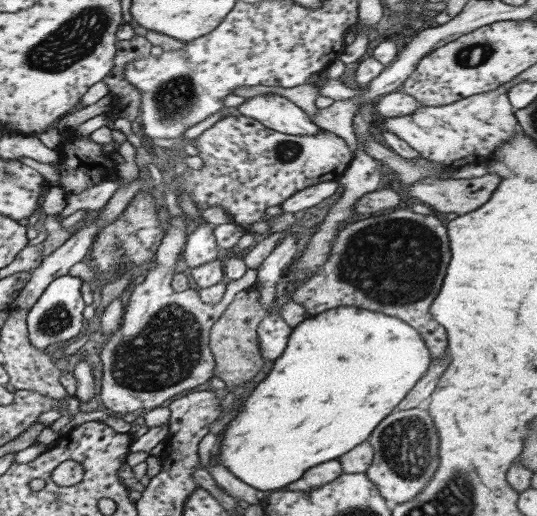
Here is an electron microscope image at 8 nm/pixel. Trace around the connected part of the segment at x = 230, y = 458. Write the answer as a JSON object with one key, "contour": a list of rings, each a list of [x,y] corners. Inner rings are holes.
{"contour":[[[338,307],[306,317],[292,328],[286,350],[274,361],[272,370],[254,387],[242,411],[230,421],[217,461],[234,477],[258,491],[286,489],[300,479],[308,468],[339,460],[348,451],[367,441],[376,426],[395,411],[428,371],[432,359],[422,337],[398,317],[384,313]]]}

